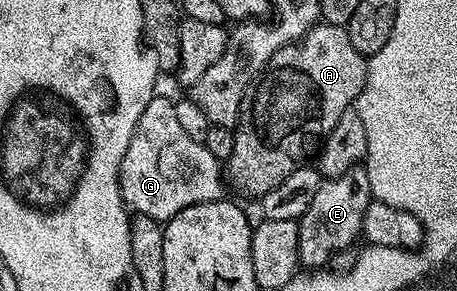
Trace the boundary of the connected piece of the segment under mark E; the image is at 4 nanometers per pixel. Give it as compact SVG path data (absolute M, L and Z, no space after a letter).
M352 168L343 174L327 177L319 186L316 196L312 196L312 204L303 212L302 217L297 219L298 223L298 260L299 263L310 265L310 268L322 268L326 261L333 256L337 250L346 250L354 241L359 241L362 232L362 220L365 209L368 208L372 199L368 176L365 169Z

